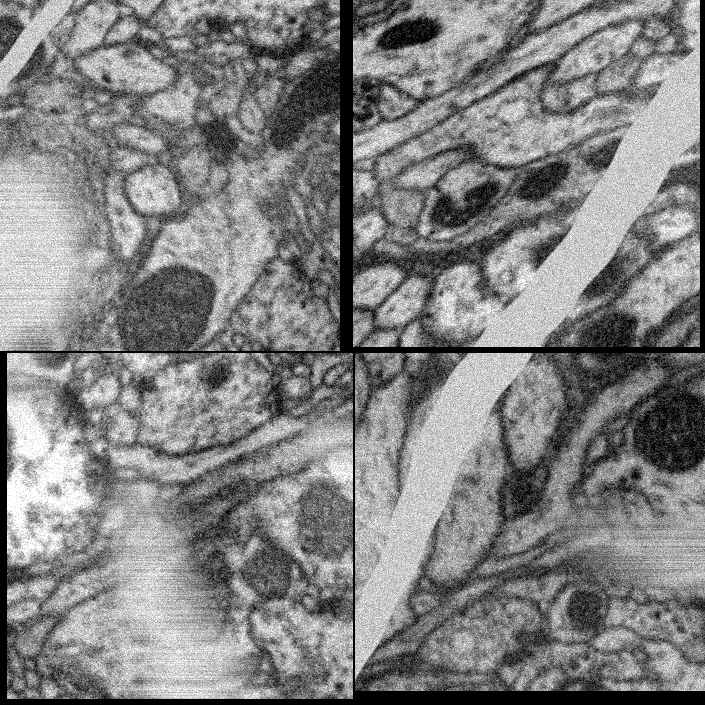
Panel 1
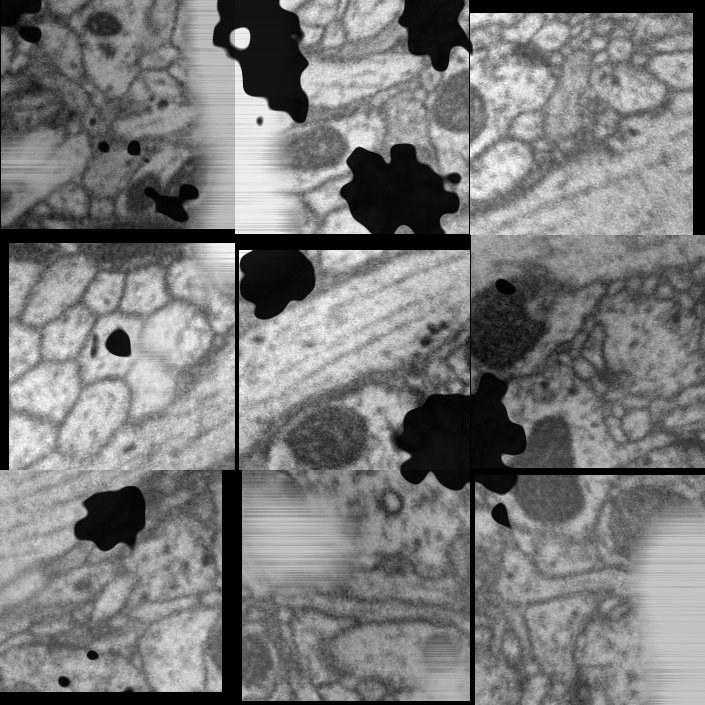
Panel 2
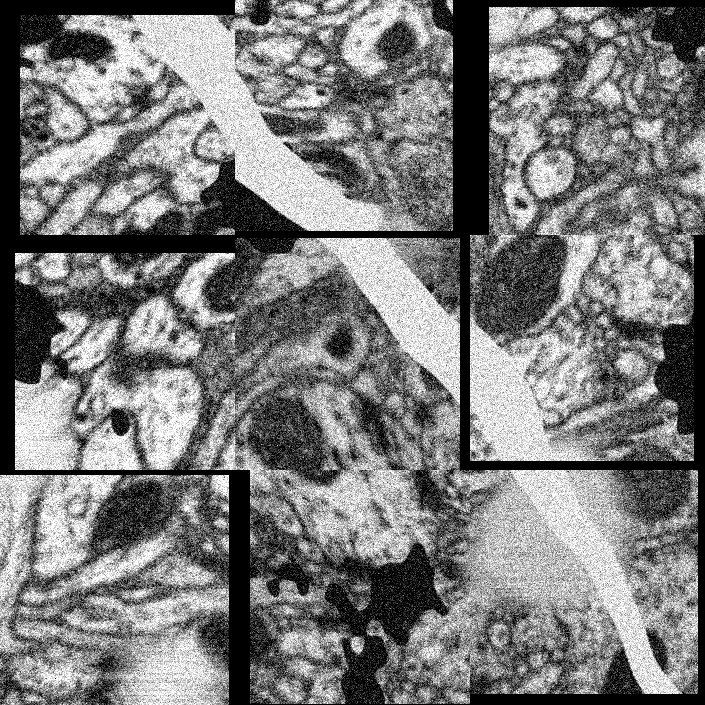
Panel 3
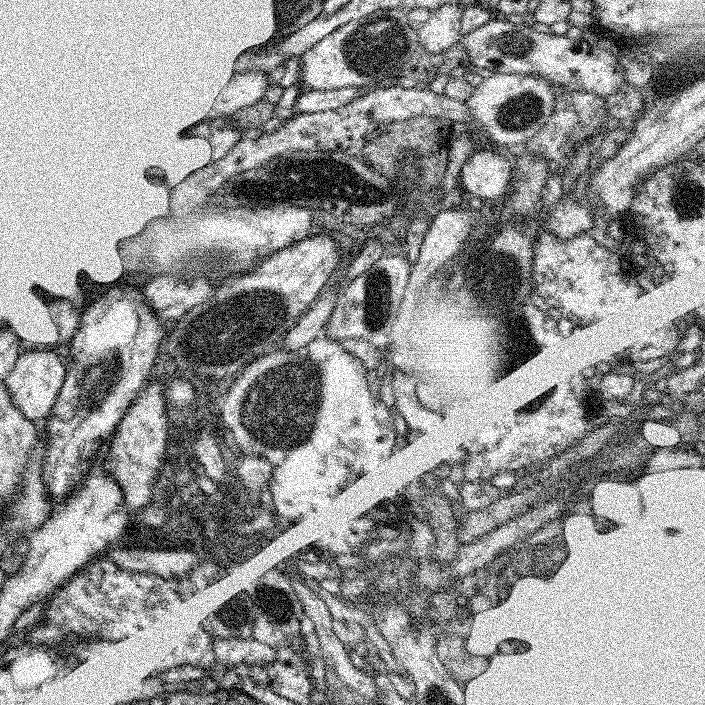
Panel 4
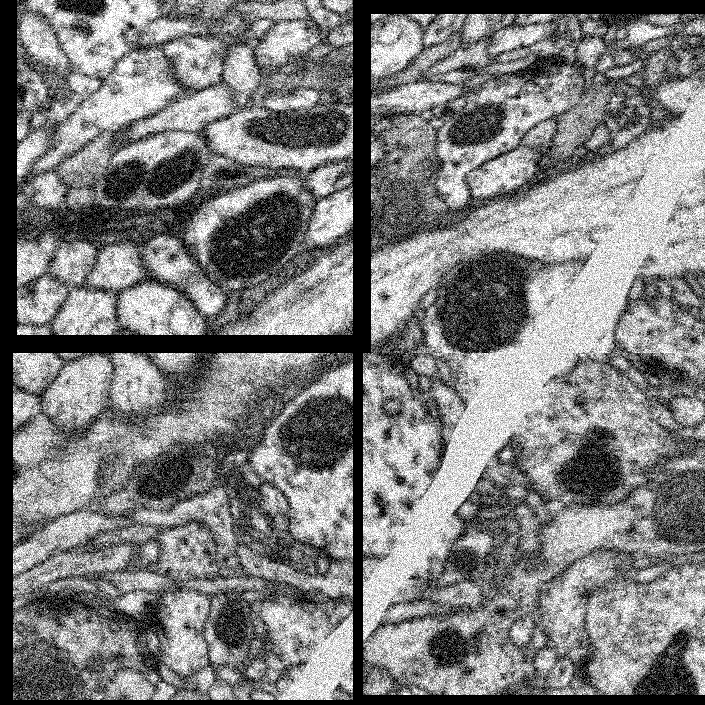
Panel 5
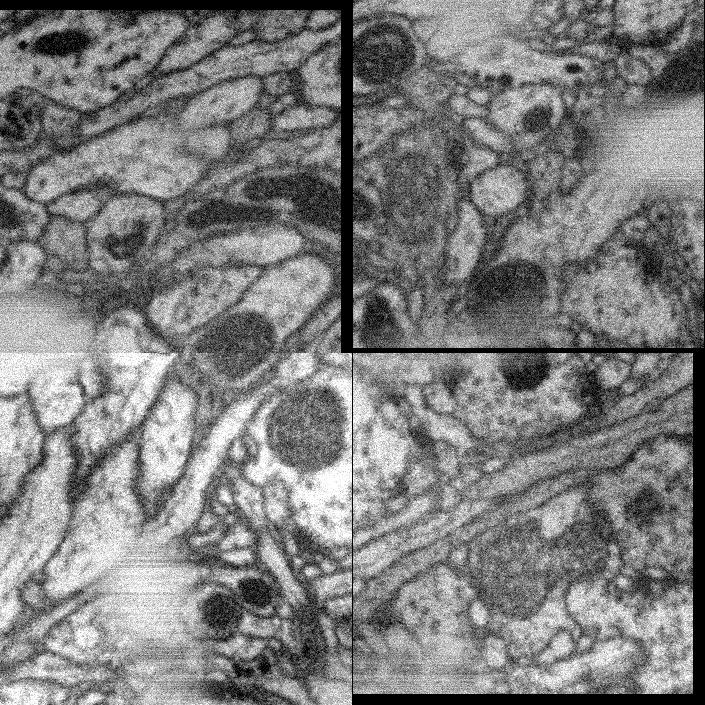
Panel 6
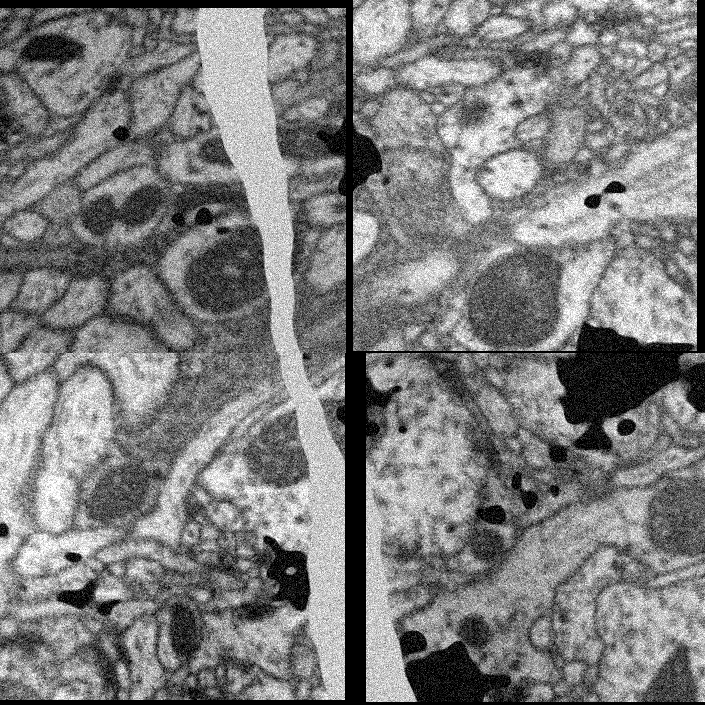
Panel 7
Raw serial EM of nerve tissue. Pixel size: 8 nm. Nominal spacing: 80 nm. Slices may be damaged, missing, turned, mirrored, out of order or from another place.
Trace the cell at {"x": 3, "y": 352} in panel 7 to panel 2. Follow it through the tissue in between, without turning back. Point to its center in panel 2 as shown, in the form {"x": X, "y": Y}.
{"x": 63, "y": 339}

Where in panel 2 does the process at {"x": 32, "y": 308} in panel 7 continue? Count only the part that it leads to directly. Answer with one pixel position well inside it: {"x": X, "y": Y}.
{"x": 104, "y": 294}

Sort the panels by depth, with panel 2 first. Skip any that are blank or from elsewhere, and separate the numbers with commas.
2, 5, 7, 3, 1, 6, 4

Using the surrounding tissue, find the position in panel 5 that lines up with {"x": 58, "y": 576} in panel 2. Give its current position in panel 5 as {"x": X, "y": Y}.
{"x": 78, "y": 537}

